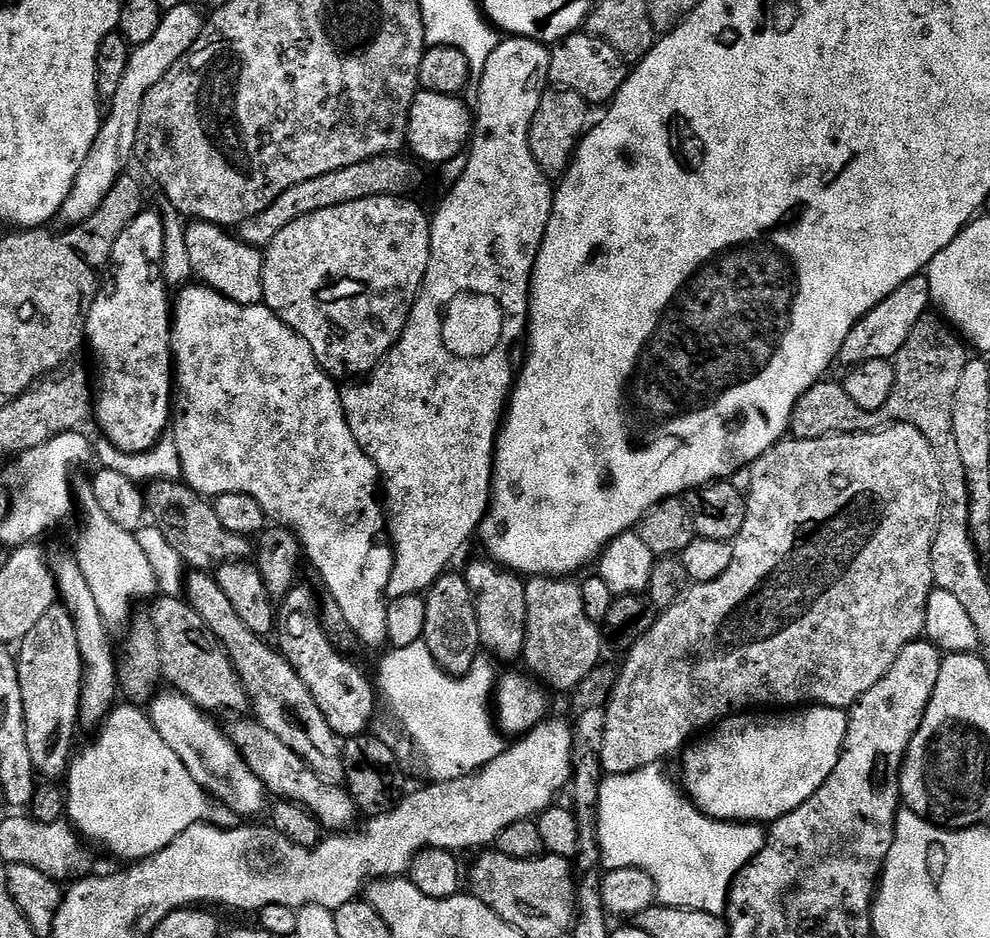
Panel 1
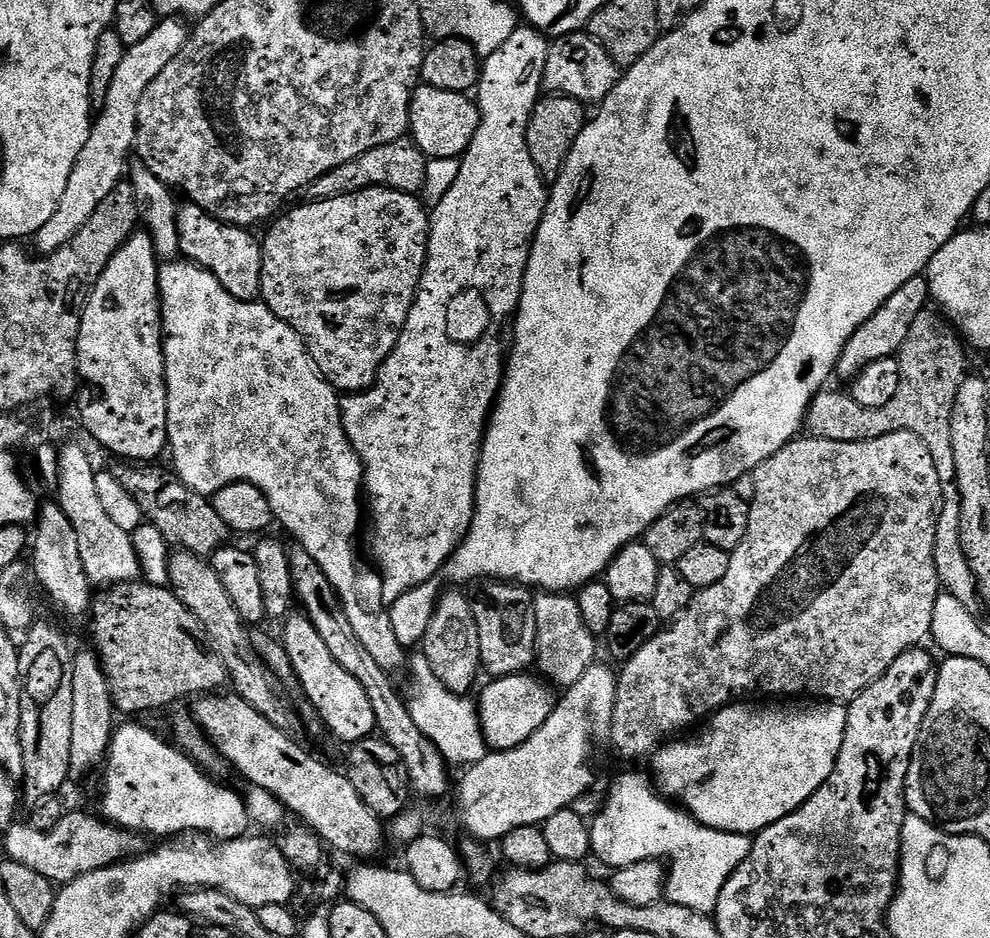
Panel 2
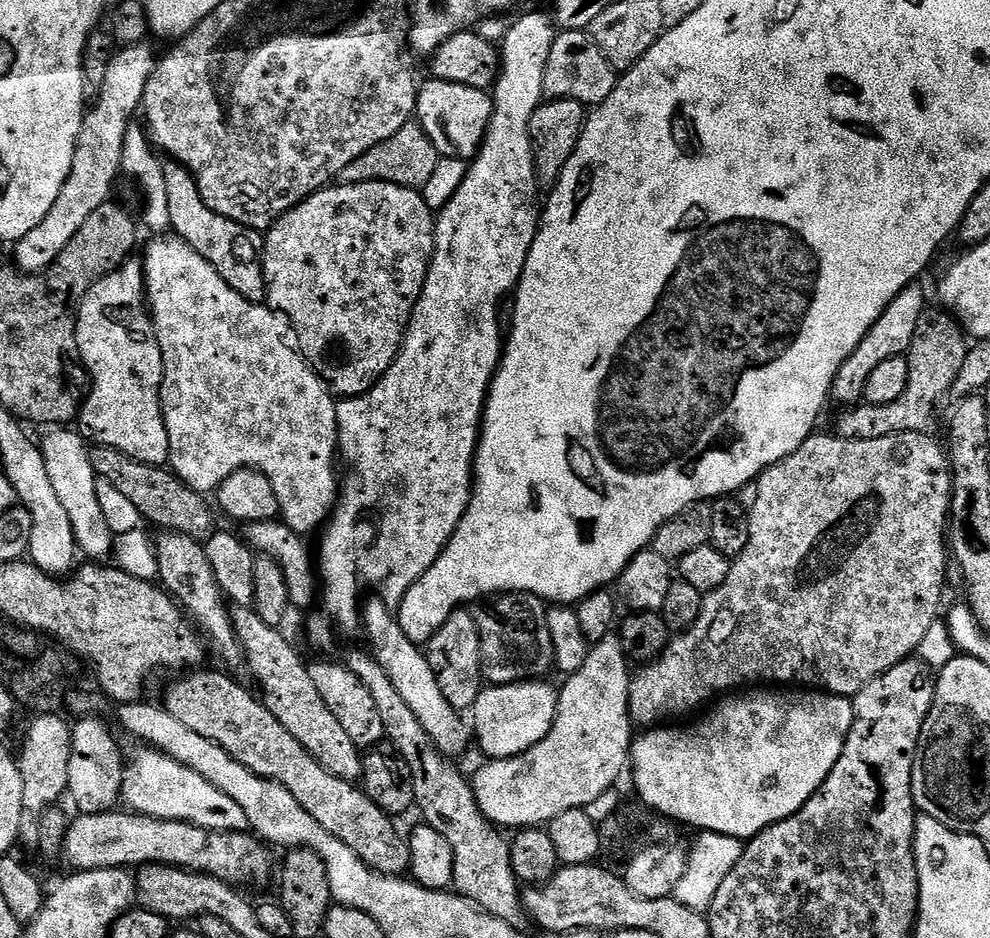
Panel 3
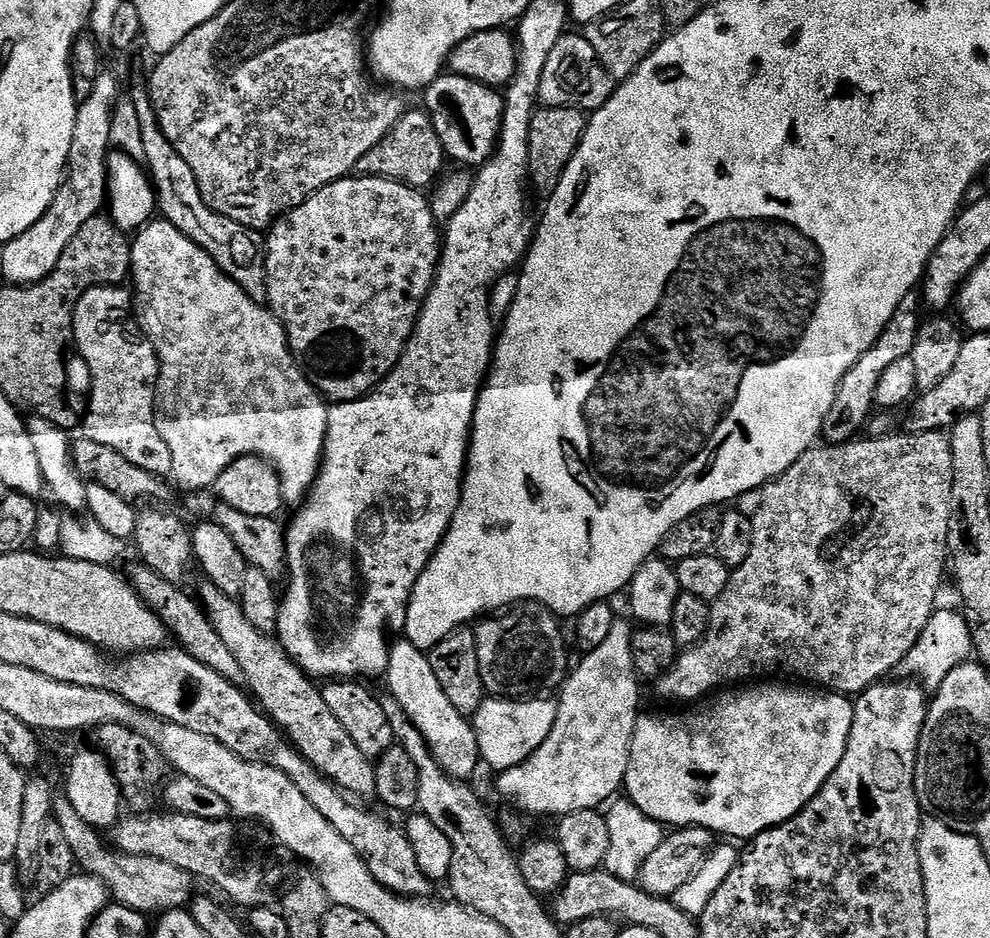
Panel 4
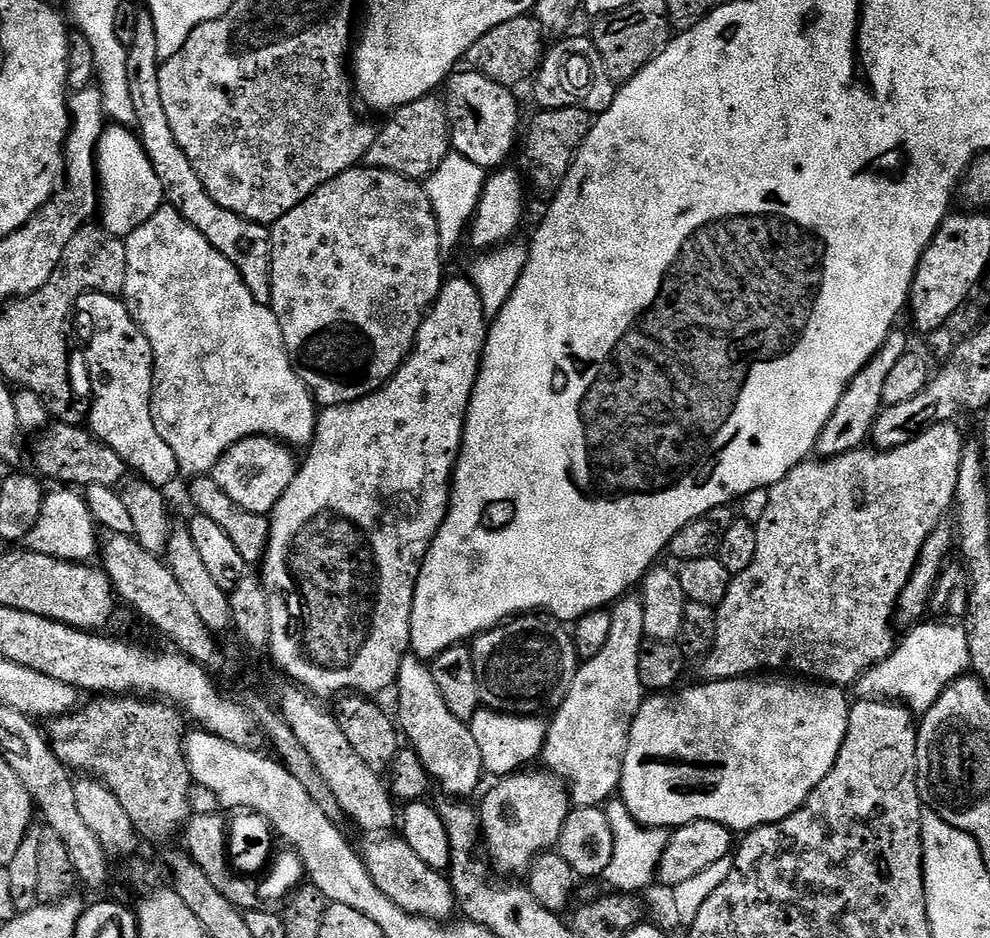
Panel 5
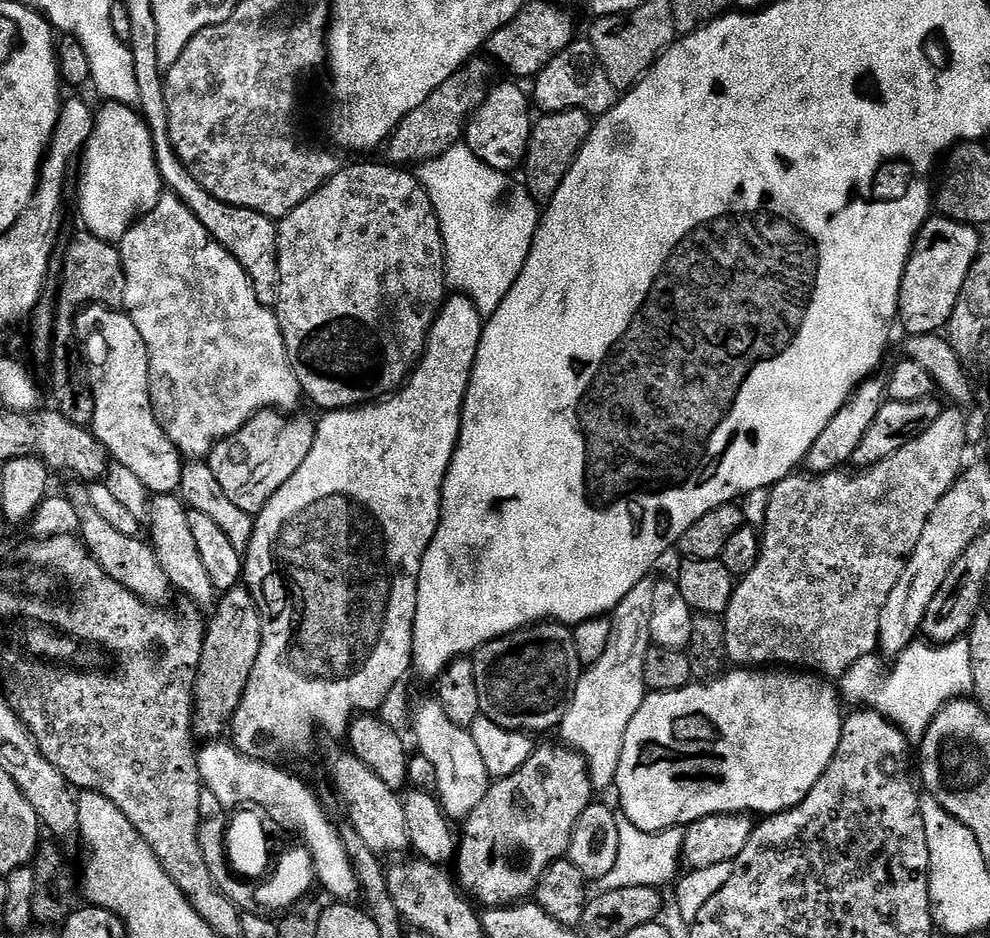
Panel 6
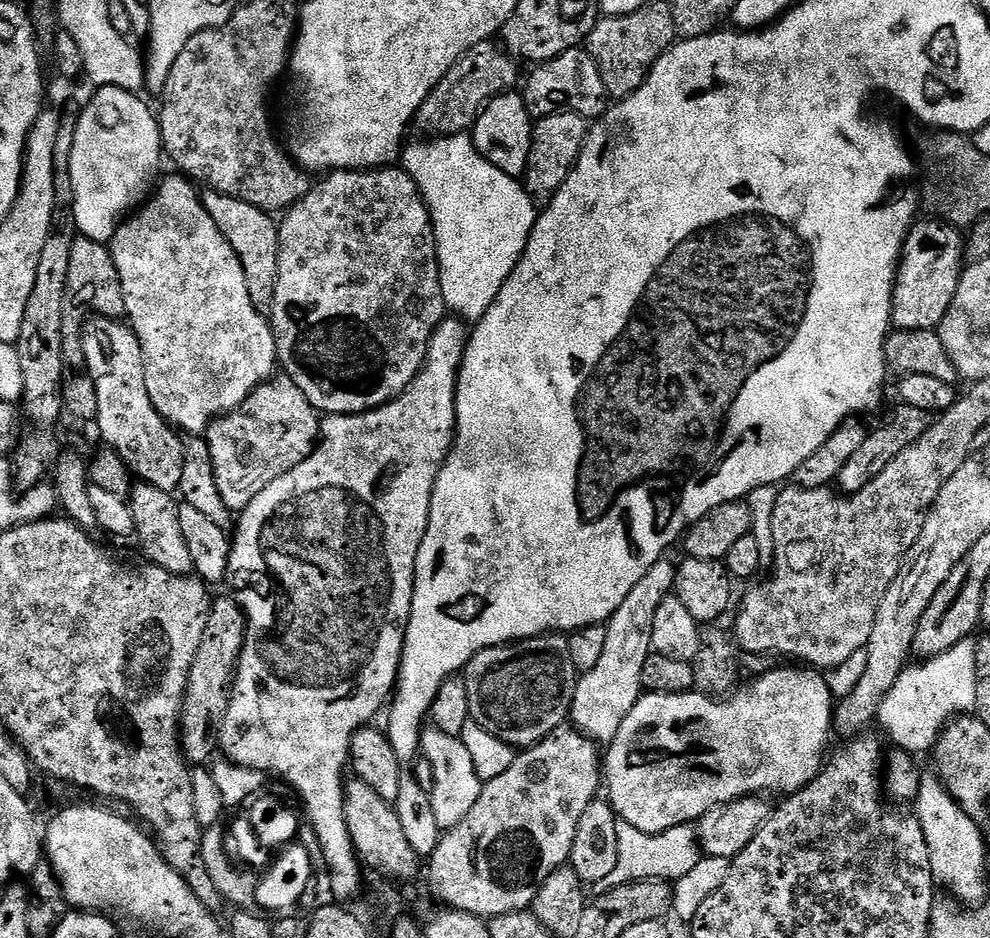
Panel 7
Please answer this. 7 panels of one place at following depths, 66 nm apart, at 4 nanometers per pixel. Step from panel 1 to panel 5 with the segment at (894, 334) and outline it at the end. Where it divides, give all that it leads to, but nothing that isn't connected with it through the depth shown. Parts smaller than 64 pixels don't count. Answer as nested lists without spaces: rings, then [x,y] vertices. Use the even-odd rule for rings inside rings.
[[[893,330],[886,338],[886,342],[882,342],[882,346],[876,351],[874,358],[870,358],[870,362],[866,362],[866,366],[862,366],[862,370],[858,370],[858,374],[854,374],[854,378],[846,386],[842,398],[838,398],[838,406],[834,406],[834,414],[830,414],[830,418],[826,418],[826,426],[822,426],[822,430],[818,434],[814,449],[817,457],[829,460],[847,452],[863,449],[869,443],[874,422],[878,418],[881,408],[885,407],[882,398],[882,382],[886,382],[890,369],[903,356],[908,355],[909,351],[907,334],[900,330]]]

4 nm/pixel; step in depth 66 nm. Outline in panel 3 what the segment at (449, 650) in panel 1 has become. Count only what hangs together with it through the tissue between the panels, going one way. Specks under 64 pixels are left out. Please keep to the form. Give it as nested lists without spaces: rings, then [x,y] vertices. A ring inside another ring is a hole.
[[[457,610],[450,614],[444,625],[429,638],[426,655],[446,702],[450,702],[450,706],[454,706],[457,712],[467,713],[474,702],[478,702],[478,694],[486,687],[480,653],[480,631],[475,615],[468,610]]]

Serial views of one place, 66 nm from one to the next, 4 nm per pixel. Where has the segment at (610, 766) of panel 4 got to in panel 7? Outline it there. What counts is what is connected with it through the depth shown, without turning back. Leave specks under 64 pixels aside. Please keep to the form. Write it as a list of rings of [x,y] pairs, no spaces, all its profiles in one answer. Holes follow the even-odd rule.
[[[665,558],[658,561],[630,590],[626,596],[626,602],[618,608],[612,619],[607,621],[606,627],[606,654],[594,670],[583,673],[577,679],[576,693],[572,703],[571,723],[579,728],[585,736],[591,740],[607,746],[618,734],[626,714],[640,700],[642,689],[642,674],[652,651],[652,631],[654,630],[654,616],[658,614],[658,608],[662,606],[664,597],[673,595],[676,586],[677,565],[671,564],[671,559]]]

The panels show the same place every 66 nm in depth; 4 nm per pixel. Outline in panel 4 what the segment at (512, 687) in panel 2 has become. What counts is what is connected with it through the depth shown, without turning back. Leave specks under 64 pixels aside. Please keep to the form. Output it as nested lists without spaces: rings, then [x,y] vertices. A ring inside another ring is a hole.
[[[488,698],[471,717],[470,723],[478,738],[480,759],[493,768],[493,773],[499,774],[526,762],[526,758],[530,758],[530,754],[546,742],[558,718],[558,703],[555,699],[544,699],[548,698]]]

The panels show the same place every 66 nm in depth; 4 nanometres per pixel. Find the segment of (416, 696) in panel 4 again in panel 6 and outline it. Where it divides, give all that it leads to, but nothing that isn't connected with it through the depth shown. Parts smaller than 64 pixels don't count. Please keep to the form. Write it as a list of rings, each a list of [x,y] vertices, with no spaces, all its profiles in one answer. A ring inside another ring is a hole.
[[[435,698],[424,700],[416,708],[416,713],[412,716],[412,732],[416,735],[416,744],[419,755],[425,756],[430,761],[430,766],[434,766],[436,775],[435,795],[438,797],[440,806],[444,810],[444,815],[452,822],[463,822],[468,819],[468,815],[486,798],[490,787],[490,777],[485,764],[482,763],[482,754],[478,751],[477,744],[474,743],[471,731],[467,728],[454,726],[448,718],[446,712],[442,710],[440,701]]]

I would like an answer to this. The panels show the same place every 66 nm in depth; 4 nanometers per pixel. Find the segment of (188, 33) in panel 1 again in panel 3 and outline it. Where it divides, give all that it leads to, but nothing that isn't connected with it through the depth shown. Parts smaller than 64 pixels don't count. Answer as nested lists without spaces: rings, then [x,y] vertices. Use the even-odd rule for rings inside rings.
[[[147,43],[135,44],[129,48],[120,48],[110,62],[110,70],[106,70],[106,82],[102,82],[99,92],[95,93],[96,105],[89,107],[84,113],[82,130],[78,134],[78,146],[74,150],[74,162],[70,166],[70,174],[66,178],[66,186],[62,186],[62,194],[58,194],[58,202],[50,206],[50,214],[26,234],[26,238],[15,241],[15,267],[25,274],[44,272],[66,250],[66,242],[82,230],[86,218],[98,210],[98,206],[109,203],[112,187],[116,184],[116,175],[121,175],[122,142],[126,142],[126,130],[134,123],[132,116],[141,111],[144,102],[146,82],[156,69],[157,57],[152,57]]]

